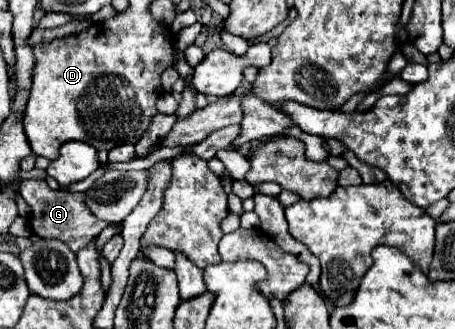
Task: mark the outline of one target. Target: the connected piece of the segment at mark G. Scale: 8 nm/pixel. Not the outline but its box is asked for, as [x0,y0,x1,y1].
[19,180,107,250]

